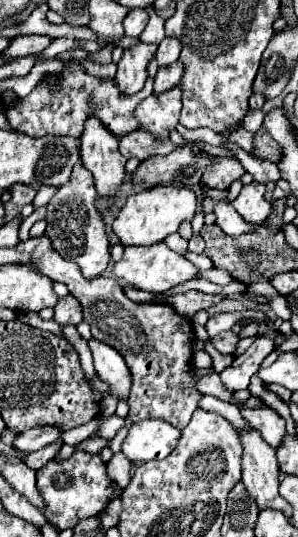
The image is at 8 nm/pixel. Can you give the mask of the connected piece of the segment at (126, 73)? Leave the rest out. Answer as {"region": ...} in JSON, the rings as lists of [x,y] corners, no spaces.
{"region":[[[142,41],[124,49],[124,55],[118,63],[118,73],[116,73],[116,83],[122,93],[134,95],[144,87],[144,83],[148,79],[146,67],[154,59],[156,49],[158,49],[158,45],[142,43]]]}

